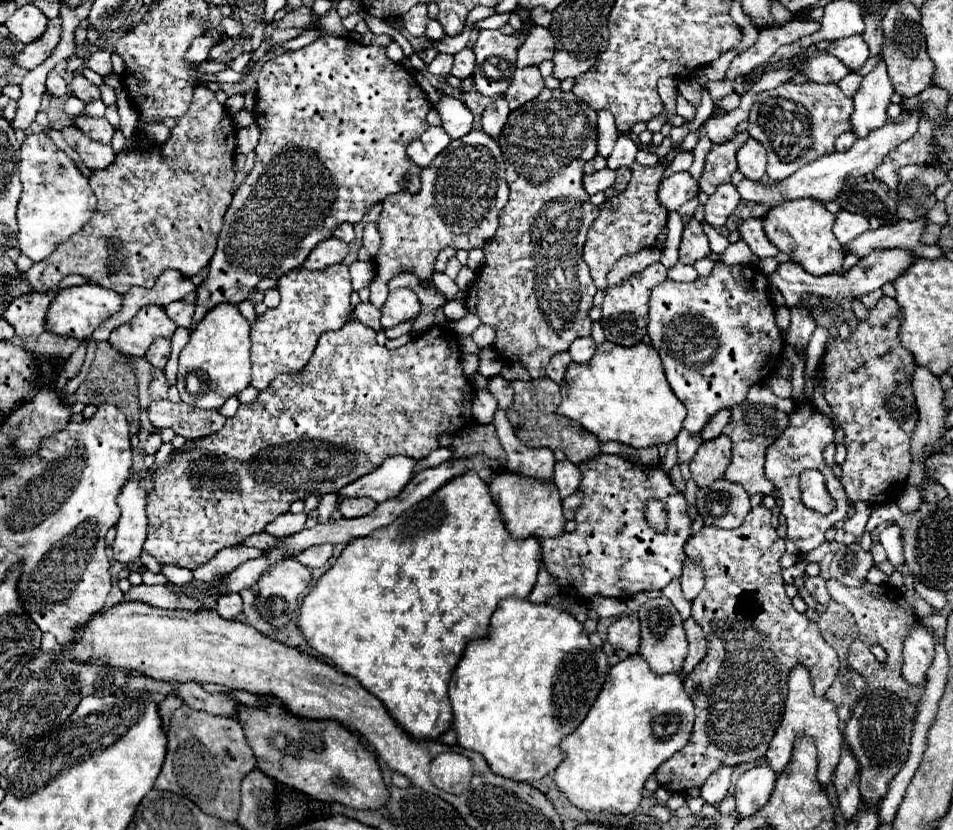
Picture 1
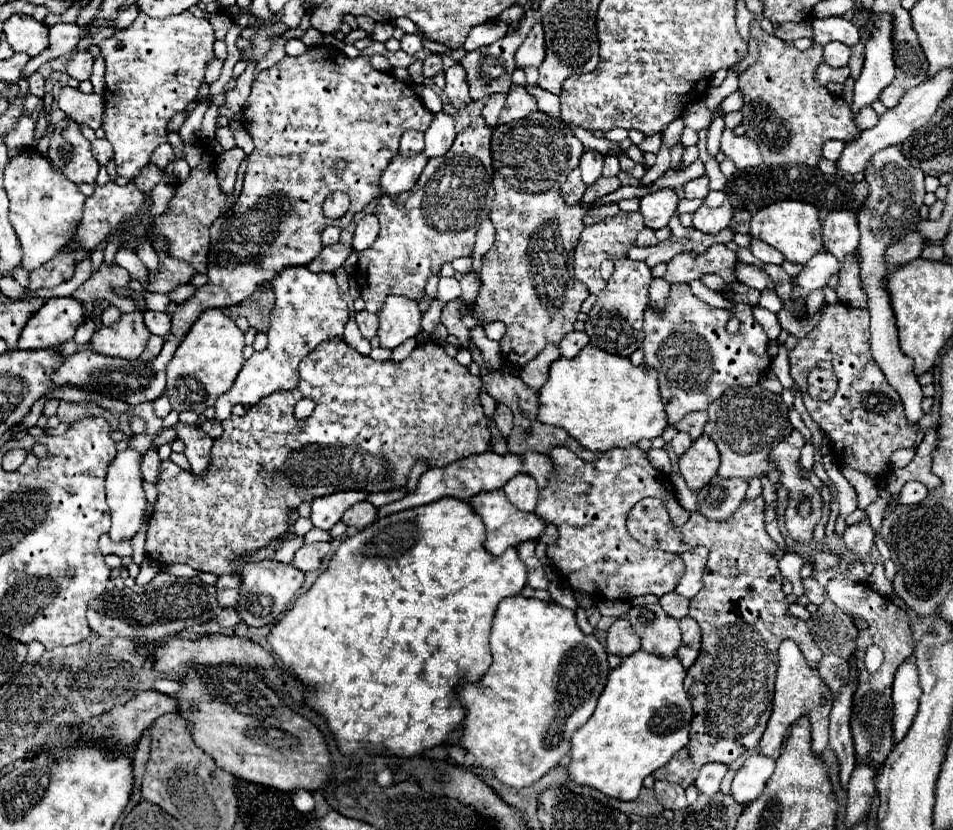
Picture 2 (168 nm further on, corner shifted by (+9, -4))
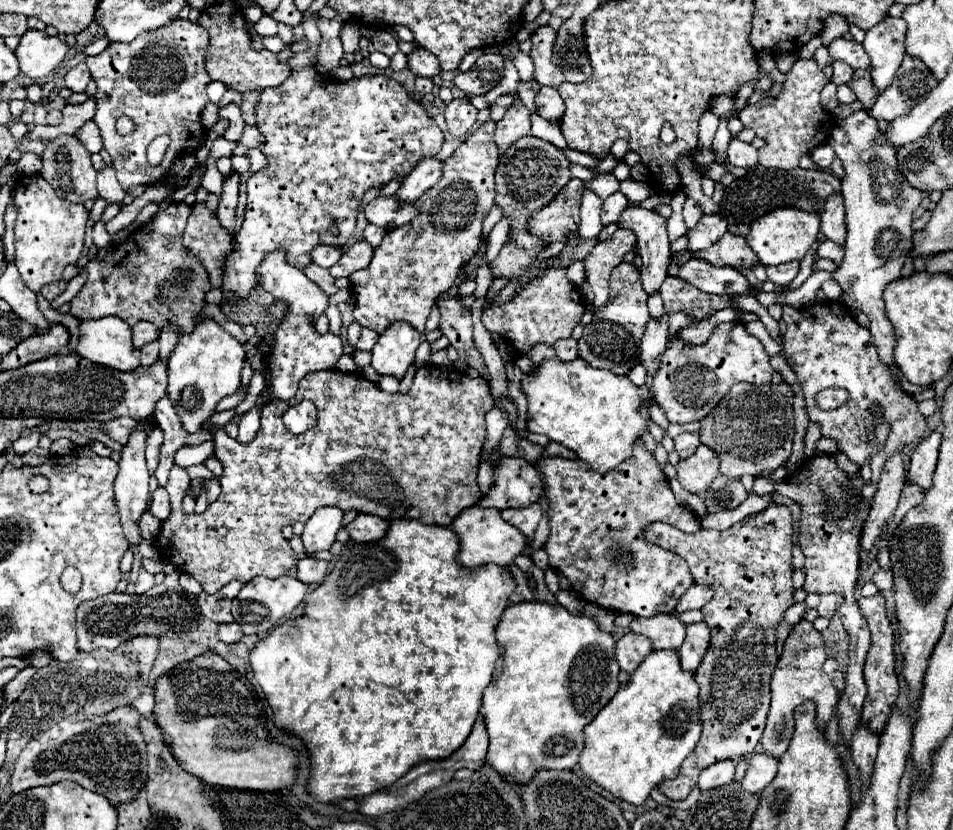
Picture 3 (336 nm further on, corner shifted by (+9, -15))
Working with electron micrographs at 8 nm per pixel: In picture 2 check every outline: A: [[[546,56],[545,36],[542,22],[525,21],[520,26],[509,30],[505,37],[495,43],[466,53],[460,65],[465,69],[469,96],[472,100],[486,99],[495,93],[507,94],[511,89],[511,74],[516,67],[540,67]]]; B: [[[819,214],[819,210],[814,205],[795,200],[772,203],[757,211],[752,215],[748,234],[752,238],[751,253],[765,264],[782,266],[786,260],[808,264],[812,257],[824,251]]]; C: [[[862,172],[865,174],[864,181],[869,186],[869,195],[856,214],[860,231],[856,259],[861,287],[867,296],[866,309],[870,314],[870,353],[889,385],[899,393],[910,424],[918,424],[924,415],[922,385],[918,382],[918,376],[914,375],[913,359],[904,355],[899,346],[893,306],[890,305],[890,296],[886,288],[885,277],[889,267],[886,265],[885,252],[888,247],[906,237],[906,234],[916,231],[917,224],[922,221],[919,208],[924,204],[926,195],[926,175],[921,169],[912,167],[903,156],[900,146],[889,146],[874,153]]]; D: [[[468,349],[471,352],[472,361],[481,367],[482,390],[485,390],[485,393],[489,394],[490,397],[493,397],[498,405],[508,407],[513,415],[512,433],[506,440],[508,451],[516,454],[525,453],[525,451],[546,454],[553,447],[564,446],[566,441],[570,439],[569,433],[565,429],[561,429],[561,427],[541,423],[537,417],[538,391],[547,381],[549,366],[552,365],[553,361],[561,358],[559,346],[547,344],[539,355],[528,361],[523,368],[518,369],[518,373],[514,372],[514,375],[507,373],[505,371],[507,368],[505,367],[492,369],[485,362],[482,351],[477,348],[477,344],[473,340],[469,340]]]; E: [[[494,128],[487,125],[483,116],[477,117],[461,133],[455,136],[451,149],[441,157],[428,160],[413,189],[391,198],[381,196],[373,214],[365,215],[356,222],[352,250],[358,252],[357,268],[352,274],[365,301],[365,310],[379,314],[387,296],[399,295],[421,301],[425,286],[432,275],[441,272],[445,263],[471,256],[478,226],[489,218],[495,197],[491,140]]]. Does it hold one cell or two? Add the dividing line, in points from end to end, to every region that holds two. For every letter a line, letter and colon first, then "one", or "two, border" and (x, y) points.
A: two, border (538, 22), (528, 31), (526, 37), (515, 51), (514, 61), (517, 66)
B: two, border (752, 238), (758, 238), (774, 247), (786, 259)
C: one
D: two, border (517, 373), (526, 384), (537, 391)
E: two, border (373, 214), (379, 223), (378, 234), (367, 248), (358, 252)

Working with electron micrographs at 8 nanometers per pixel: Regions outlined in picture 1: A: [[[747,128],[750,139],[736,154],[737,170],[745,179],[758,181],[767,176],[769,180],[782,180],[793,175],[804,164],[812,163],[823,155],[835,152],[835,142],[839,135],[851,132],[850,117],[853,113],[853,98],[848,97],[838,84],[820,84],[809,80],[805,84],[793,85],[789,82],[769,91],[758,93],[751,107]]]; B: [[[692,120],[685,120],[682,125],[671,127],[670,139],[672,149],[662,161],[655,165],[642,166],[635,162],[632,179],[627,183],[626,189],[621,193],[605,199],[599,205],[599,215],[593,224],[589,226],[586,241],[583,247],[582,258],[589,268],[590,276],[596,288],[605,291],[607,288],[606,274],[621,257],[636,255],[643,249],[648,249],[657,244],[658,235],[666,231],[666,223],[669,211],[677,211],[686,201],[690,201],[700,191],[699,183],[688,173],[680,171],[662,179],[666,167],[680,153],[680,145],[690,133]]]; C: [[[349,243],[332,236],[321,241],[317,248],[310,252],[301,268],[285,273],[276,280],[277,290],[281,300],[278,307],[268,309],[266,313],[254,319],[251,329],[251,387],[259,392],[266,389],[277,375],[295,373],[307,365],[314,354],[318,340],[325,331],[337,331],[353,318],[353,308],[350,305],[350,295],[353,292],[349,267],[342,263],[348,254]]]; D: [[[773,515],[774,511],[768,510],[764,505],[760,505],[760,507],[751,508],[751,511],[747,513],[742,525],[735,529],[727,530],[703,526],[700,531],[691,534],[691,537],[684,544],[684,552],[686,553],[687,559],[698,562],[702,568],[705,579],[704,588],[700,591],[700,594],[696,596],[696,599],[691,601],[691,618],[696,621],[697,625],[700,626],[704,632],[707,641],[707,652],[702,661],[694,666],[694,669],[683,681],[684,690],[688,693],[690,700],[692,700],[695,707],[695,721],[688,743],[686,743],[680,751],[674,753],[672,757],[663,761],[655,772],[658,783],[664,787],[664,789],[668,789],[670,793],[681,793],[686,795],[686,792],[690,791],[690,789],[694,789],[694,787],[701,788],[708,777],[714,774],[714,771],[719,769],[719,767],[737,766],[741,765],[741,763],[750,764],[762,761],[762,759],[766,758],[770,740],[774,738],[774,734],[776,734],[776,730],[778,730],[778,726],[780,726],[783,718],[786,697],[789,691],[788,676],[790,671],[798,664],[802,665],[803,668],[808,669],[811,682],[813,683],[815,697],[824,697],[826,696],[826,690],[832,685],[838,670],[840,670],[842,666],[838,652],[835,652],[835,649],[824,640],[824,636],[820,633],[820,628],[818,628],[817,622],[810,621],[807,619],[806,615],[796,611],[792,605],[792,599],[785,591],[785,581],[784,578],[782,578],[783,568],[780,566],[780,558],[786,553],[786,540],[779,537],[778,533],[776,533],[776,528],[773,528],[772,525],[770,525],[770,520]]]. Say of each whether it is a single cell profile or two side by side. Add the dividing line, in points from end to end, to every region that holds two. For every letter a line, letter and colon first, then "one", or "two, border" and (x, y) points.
A: two, border (750, 137), (754, 138), (765, 151), (767, 175)
B: two, border (663, 180), (659, 183), (657, 198), (668, 211)
C: two, border (341, 263), (330, 264), (318, 270), (301, 268)
D: one

